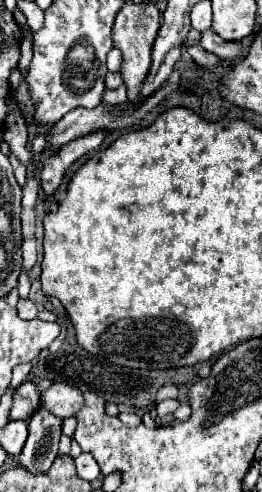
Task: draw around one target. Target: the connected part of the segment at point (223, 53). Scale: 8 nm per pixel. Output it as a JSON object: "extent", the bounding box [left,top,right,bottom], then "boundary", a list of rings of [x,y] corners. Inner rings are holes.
{"extent":[201,29,243,61],"boundary":[[[209,29],[209,33],[201,35],[201,47],[221,59],[227,61],[237,61],[243,57],[243,47],[241,43],[233,43],[233,41],[225,41],[221,37],[217,37],[217,33],[213,29]]]}

